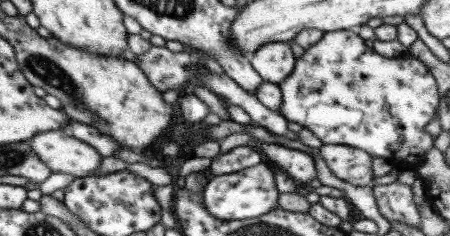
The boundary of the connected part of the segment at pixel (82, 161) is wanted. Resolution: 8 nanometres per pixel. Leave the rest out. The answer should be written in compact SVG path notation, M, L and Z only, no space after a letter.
M63 129L37 133L29 143L37 158L53 173L71 174L75 178L93 176L103 159L93 146Z

